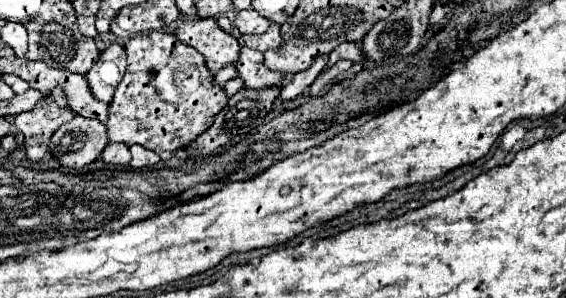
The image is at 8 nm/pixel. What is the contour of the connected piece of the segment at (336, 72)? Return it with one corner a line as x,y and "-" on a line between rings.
340,60
332,68
322,70
322,74
318,74
318,78
310,86
310,98
318,98
320,92
322,92
322,88
328,86
328,84
332,84
332,82
336,82
348,68
350,68
350,62
348,60

